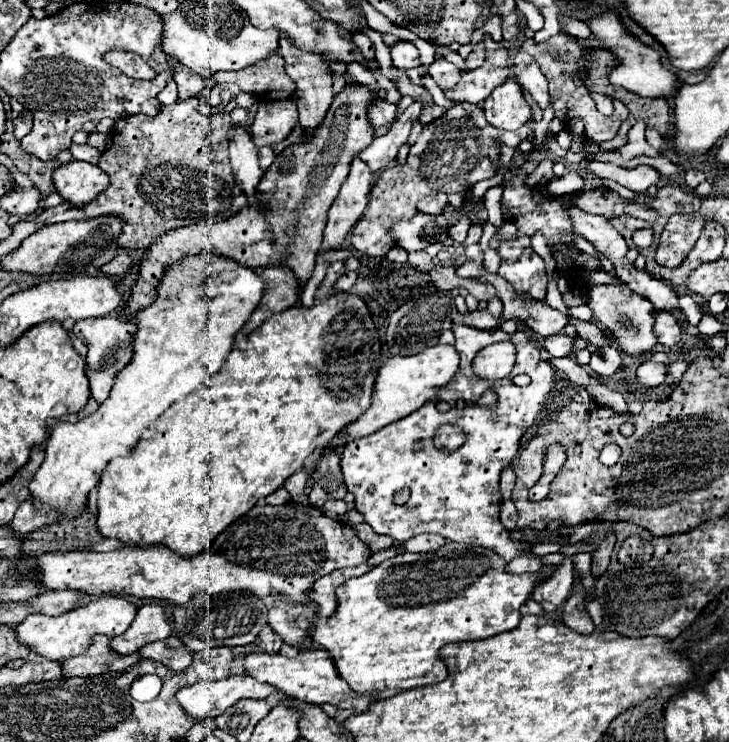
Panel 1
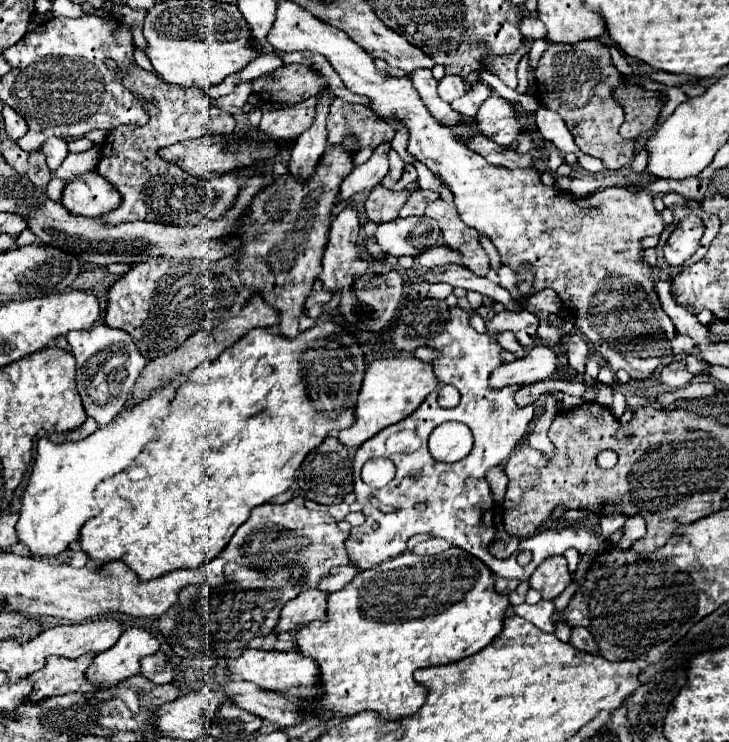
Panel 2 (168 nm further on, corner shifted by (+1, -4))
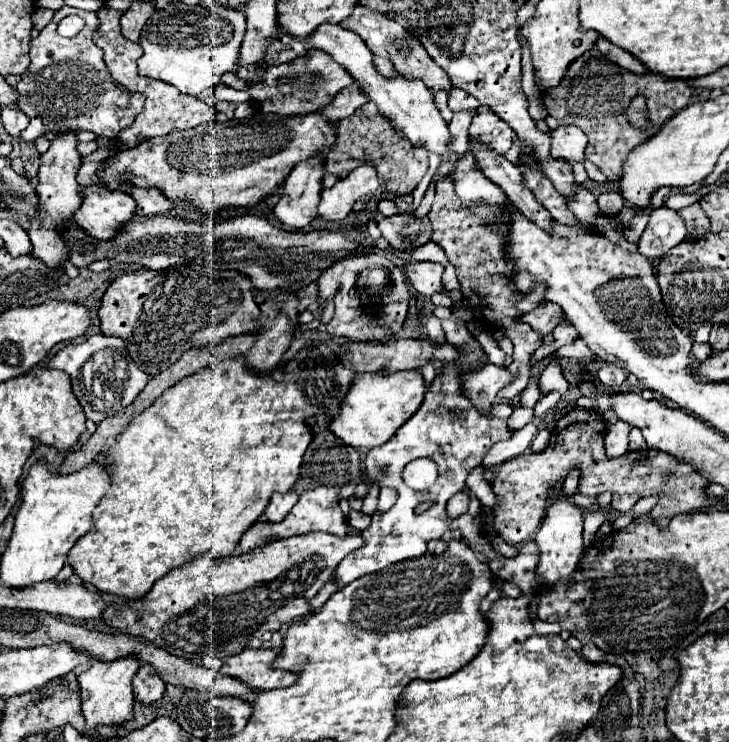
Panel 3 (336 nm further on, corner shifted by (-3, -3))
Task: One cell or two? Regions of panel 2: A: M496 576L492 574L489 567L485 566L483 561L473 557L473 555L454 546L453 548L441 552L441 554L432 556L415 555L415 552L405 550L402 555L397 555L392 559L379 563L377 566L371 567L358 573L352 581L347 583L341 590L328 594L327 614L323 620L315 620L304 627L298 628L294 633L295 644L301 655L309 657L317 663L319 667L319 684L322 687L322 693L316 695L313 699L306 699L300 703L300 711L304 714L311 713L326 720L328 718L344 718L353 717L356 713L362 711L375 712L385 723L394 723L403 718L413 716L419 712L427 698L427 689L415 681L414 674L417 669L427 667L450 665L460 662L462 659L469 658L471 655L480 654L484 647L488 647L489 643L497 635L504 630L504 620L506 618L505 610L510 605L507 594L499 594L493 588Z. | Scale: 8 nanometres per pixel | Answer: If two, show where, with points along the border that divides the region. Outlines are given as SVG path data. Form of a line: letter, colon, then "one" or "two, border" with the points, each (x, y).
A: one

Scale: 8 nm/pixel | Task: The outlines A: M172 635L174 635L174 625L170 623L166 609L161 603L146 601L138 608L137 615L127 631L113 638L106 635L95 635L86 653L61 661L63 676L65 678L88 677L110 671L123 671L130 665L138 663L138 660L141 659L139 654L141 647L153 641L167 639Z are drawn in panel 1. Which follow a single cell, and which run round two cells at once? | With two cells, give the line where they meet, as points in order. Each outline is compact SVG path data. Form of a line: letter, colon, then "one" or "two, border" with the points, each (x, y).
A: two, border (111, 638), (109, 646), (118, 653), (127, 654), (132, 651), (138, 651)

